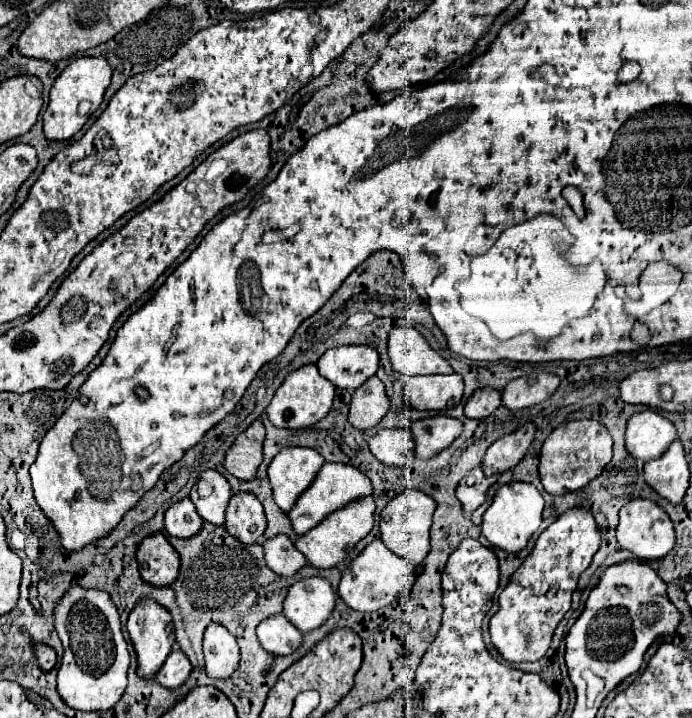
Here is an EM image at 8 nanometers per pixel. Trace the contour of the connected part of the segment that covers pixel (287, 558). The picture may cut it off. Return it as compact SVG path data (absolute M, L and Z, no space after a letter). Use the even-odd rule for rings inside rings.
M276 535L264 541L264 557L266 565L278 575L294 575L298 569L306 565L306 557L294 547L294 543L286 535Z

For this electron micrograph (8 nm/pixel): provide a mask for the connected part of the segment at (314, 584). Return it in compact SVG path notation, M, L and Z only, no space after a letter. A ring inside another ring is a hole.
M324 577L300 579L288 587L282 613L302 633L320 627L334 609L334 591Z

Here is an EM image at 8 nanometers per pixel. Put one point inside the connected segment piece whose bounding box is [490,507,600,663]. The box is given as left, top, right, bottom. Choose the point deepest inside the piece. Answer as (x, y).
(538, 595)

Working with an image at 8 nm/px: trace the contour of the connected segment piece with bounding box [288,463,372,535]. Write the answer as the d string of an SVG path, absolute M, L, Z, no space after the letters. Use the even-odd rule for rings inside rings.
M324 463L316 475L316 479L310 483L310 487L304 491L304 495L300 495L300 499L296 499L292 511L288 513L292 529L296 531L296 535L304 535L308 533L312 527L316 527L322 519L326 519L332 511L348 505L350 501L370 495L372 493L372 485L370 479L360 473L356 467L352 465L344 465L344 463Z

